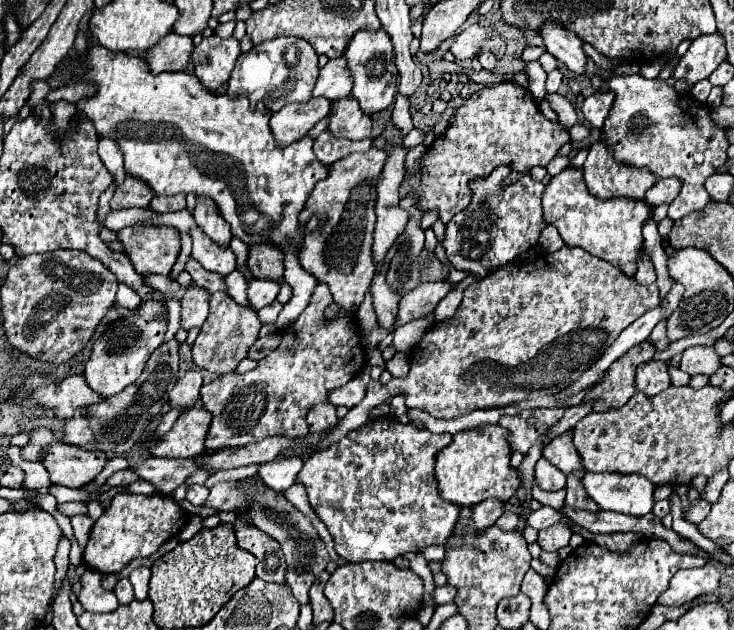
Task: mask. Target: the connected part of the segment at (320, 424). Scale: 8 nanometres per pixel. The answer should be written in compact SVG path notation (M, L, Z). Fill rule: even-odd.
M330 402L314 404L306 416L310 432L322 432L322 428L330 428L332 424L336 424L336 420L336 410Z

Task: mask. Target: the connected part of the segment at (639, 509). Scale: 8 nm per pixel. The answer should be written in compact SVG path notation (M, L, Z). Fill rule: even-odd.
M594 474L584 476L584 488L588 496L602 508L620 512L626 516L646 516L654 506L654 484L640 474Z

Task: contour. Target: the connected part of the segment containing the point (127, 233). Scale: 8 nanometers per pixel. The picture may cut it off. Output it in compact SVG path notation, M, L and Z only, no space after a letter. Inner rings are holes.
M134 224L126 226L118 232L118 238L122 240L126 248L126 256L134 264L134 270L142 276L146 274L164 274L168 276L178 254L180 254L180 232L172 226L154 226L154 224Z

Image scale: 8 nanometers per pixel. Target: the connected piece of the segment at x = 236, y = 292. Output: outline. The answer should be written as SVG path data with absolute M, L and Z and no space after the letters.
M238 270L234 274L226 276L226 286L228 286L228 294L234 298L234 302L238 302L240 306L250 308L250 302L246 300L248 298L248 286L246 286L244 276Z

